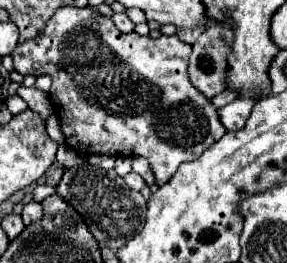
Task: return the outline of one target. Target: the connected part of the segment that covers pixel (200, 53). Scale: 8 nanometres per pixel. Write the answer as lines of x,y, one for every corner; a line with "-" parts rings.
218,24
200,34
192,44
192,56
188,66
190,82
208,98
226,90
228,54
232,48
232,30
228,24

